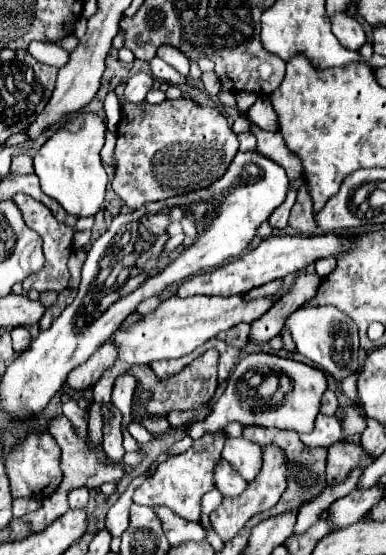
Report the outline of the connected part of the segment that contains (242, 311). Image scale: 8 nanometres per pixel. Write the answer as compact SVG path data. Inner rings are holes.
M170 296L162 300L154 312L142 314L142 318L128 328L122 328L122 326L116 328L116 332L112 332L112 336L108 338L108 342L112 342L118 348L118 358L96 382L96 400L100 400L100 404L108 404L112 388L114 388L114 380L126 374L132 366L152 364L156 360L182 358L190 354L194 348L202 346L212 336L216 336L218 332L226 332L228 328L240 322L252 324L270 306L272 306L270 296L250 300L250 302L246 302L244 296L228 296L228 298L224 296L190 296L190 298Z

